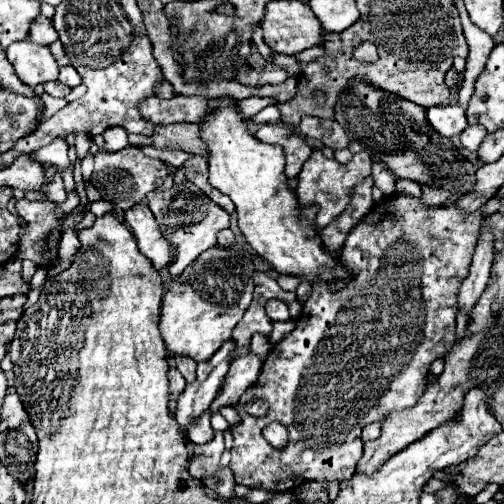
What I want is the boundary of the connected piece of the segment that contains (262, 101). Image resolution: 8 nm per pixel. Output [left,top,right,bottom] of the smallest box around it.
[238,98,276,120]

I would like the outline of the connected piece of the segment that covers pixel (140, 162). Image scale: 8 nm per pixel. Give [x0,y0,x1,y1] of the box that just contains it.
[90,146,172,210]

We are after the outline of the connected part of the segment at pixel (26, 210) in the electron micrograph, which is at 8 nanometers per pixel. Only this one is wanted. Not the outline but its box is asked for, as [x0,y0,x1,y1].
[16,200,60,268]

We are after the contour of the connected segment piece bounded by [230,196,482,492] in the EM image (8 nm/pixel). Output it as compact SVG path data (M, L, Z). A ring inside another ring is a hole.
M388 196L382 202L378 202L372 212L368 216L364 216L364 220L348 234L342 250L340 250L340 264L342 268L350 274L350 278L346 280L346 284L342 284L344 288L340 290L332 290L332 284L328 280L316 280L312 284L312 294L310 298L302 304L302 314L296 320L296 328L284 338L280 340L272 352L268 354L268 358L264 360L262 372L258 376L258 382L248 388L242 394L242 400L238 402L238 406L234 406L240 414L242 424L234 426L230 432L234 436L234 446L232 446L232 460L230 460L230 470L234 472L234 478L238 484L246 484L252 488L264 488L270 492L286 492L286 490L294 490L298 488L302 482L306 480L346 480L354 474L354 466L362 456L362 440L360 440L360 432L366 424L372 422L384 422L392 412L400 412L406 408L412 408L422 394L426 392L426 376L430 370L430 364L448 354L452 344L454 344L454 330L456 330L456 294L458 288L462 284L462 280L468 276L468 268L472 262L472 254L478 242L478 230L480 230L480 222L482 222L482 214L480 212L472 212L472 214L464 214L460 210L456 210L456 206L422 206L418 202L418 198L410 198L410 196ZM252 400L262 400L268 406L266 416L256 418L252 414L246 412L246 404L250 404ZM270 422L280 422L288 428L288 444L284 448L274 448L270 446L270 442L262 436L262 428L268 426Z

